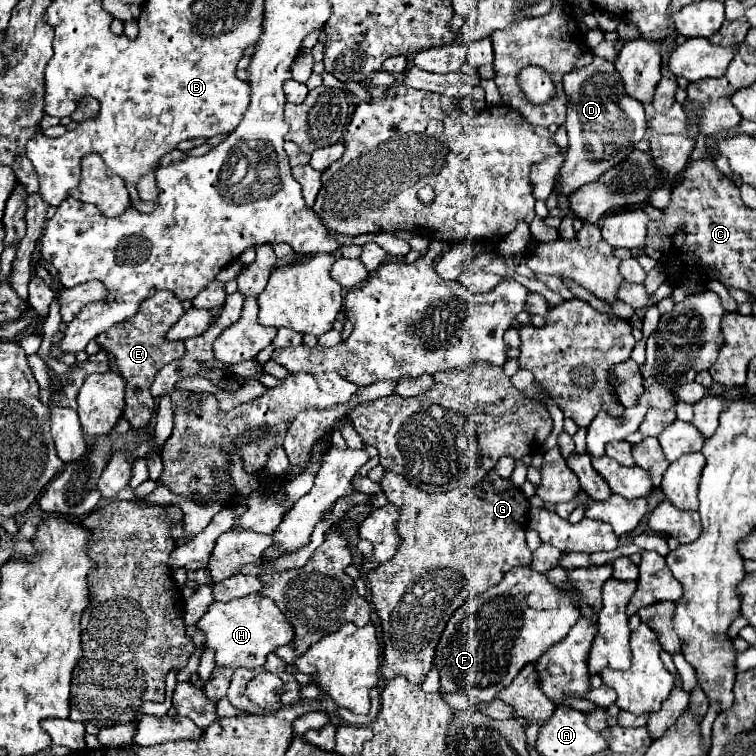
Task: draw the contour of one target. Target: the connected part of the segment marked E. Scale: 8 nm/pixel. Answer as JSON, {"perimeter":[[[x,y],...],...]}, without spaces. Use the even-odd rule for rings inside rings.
{"perimeter":[[[156,291],[156,295],[148,297],[140,305],[138,313],[132,319],[116,323],[108,331],[100,333],[100,337],[96,337],[96,341],[102,345],[102,349],[106,349],[106,353],[110,353],[114,357],[118,371],[122,373],[122,377],[128,383],[124,419],[128,419],[134,429],[146,427],[154,415],[154,399],[150,395],[150,385],[152,385],[156,373],[170,361],[180,359],[184,355],[182,343],[168,341],[164,337],[164,333],[168,333],[168,329],[182,317],[182,313],[184,313],[184,305],[174,293]]]}

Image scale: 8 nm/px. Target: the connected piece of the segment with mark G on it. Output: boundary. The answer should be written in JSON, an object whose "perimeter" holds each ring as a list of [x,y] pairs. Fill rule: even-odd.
{"perimeter":[[[386,471],[380,487],[388,501],[402,509],[398,521],[402,545],[398,553],[390,561],[378,565],[366,577],[368,585],[372,587],[374,609],[382,619],[384,653],[380,673],[386,681],[396,675],[404,675],[412,683],[422,683],[434,663],[436,645],[444,625],[448,623],[448,617],[452,617],[452,613],[468,597],[480,595],[488,587],[500,583],[504,573],[512,567],[530,567],[532,551],[524,541],[524,529],[528,523],[528,499],[510,483],[510,479],[500,479],[496,475],[486,475],[484,481],[474,487],[458,487],[448,493],[430,495],[412,487],[404,477]]]}

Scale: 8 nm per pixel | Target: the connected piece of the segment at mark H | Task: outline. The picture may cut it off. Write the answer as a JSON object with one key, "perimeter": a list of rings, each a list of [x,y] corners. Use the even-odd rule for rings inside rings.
{"perimeter":[[[252,593],[228,603],[212,603],[208,613],[196,623],[196,629],[204,633],[204,647],[212,649],[216,655],[218,669],[256,669],[266,663],[266,655],[278,645],[288,645],[294,637],[292,625],[284,619],[280,609],[272,599]]]}

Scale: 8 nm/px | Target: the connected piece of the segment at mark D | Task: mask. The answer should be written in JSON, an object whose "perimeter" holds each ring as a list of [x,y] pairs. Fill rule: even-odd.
{"perimeter":[[[594,57],[594,61],[582,69],[574,69],[564,75],[564,93],[568,97],[566,131],[570,145],[564,155],[562,193],[570,195],[578,187],[596,181],[612,165],[620,163],[646,135],[646,115],[640,101],[624,93],[624,83],[612,61]]]}

